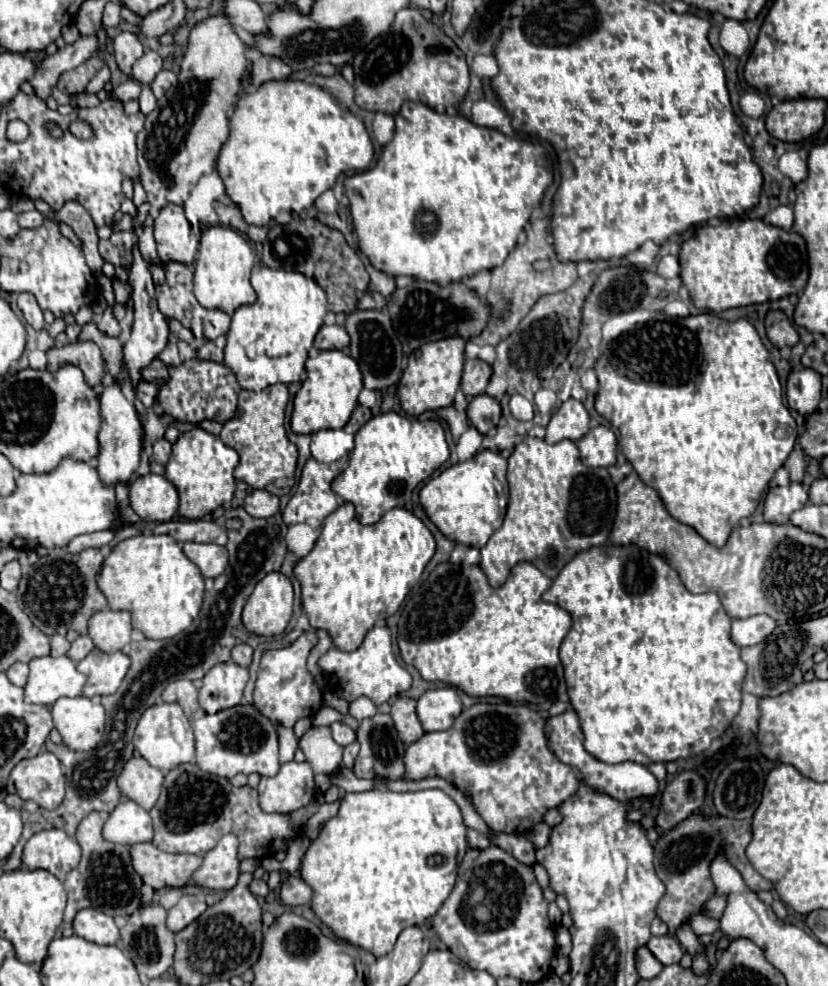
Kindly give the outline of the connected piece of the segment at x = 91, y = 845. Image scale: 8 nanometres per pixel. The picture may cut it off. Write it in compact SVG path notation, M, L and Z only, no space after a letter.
M91 812L77 828L77 842L83 850L81 864L71 870L63 882L69 900L65 908L63 922L71 922L81 908L95 908L107 916L129 916L137 908L141 908L141 878L133 872L129 860L129 848L123 844L107 842L101 836L103 816L99 812Z

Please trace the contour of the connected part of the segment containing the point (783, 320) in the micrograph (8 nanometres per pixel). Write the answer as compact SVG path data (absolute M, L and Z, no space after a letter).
M771 310L765 318L765 328L767 328L767 338L771 340L773 346L783 348L783 346L795 346L799 342L799 334L793 328L793 324L787 320L787 316L781 310Z

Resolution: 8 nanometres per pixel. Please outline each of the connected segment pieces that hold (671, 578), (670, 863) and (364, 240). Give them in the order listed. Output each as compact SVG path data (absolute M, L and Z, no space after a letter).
M609 546L583 550L557 574L551 588L541 598L545 602L561 606L573 618L573 626L559 648L559 658L565 668L565 684L567 684L569 700L573 690L573 708L579 716L581 730L585 734L585 750L605 764L619 764L619 762L631 760L647 766L651 762L671 762L679 758L697 756L705 752L715 738L725 734L725 730L733 724L733 718L741 708L741 684L745 678L745 662L739 656L739 646L735 646L729 638L731 618L725 614L717 594L713 592L691 594L681 584L677 572L661 556L633 556L633 554L639 554L639 552L631 552L629 548L623 546L618 546L618 554Z
M691 816L659 838L659 842L655 844L655 870L657 876L665 882L667 890L657 904L657 916L669 926L671 934L679 924L687 922L691 914L699 914L701 906L715 896L715 888L709 876L709 864L719 850L723 850L729 862L743 874L749 888L753 890L773 888L773 884L765 880L759 872L755 872L749 860L745 858L745 848L749 842L751 842L751 822L729 820L723 816Z
M405 102L401 110L395 114L395 136L383 148L383 154L375 168L369 168L365 172L353 174L345 178L345 196L349 198L349 208L353 216L353 228L359 238L359 248L361 252L371 260L371 264L389 274L389 276L413 276L417 280L427 280L427 282L437 282L437 284L451 284L459 282L463 278L469 278L481 270L493 270L495 266L501 266L513 246L517 244L517 238L527 224L531 212L541 204L545 188L553 182L553 174L547 170L547 158L543 152L543 146L531 144L527 140L519 138L509 138L497 130L491 128L481 128L473 124L471 120L463 116L447 116L447 114L437 114L429 106L421 102Z

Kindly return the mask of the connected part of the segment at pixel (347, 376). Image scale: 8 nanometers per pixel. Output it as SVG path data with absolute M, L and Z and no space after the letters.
M325 350L311 356L305 364L307 378L293 398L291 430L295 434L313 434L327 428L343 428L357 406L357 396L363 390L363 378L357 362L341 350Z

